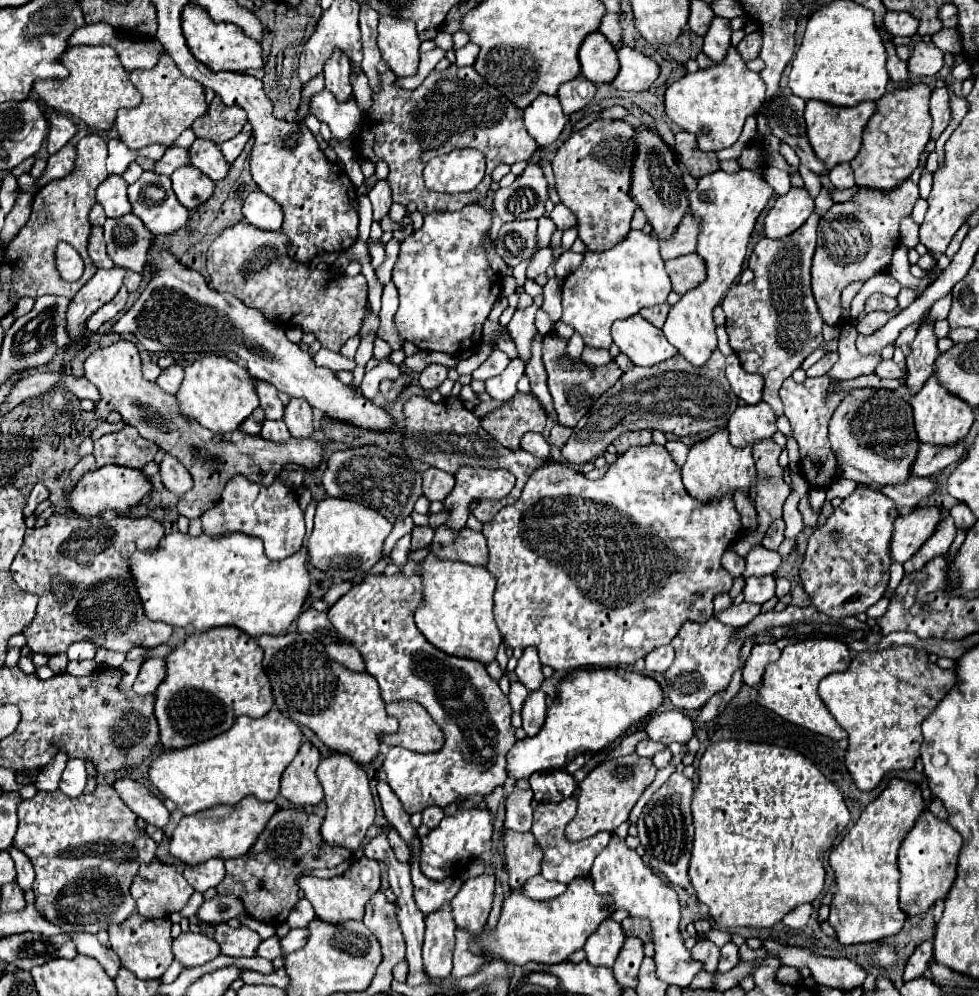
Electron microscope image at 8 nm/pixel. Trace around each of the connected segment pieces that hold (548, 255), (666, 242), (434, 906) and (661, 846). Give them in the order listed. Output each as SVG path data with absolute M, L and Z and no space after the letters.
M551 248L539 250L539 252L533 256L533 260L531 260L529 268L527 268L527 278L535 280L535 276L543 274L551 262L553 262L553 252L551 252Z
M685 214L685 218L679 222L677 230L669 238L657 238L657 240L659 240L659 252L661 252L663 260L691 254L691 252L695 252L697 222L693 222L691 214Z
M419 838L411 841L413 862L410 864L410 875L415 884L415 902L423 910L423 914L431 914L433 910L439 910L443 904L451 902L455 892L463 885L460 876L448 877L444 880L429 880L423 876L419 868Z
M673 772L669 780L651 796L645 804L637 828L639 840L645 848L643 862L649 868L659 870L663 876L669 878L671 884L677 884L685 890L691 890L689 882L689 858L693 848L693 816L691 816L691 798L693 798L693 780L685 778L681 772Z

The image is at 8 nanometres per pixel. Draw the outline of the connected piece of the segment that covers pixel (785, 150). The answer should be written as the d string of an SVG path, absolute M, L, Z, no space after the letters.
M781 143L779 153L785 158L785 160L791 166L798 168L800 164L799 157L796 152L786 143Z

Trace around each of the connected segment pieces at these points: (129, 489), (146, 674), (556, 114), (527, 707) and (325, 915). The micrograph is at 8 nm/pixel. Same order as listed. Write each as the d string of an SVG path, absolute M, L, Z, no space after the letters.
M103 466L83 474L83 478L75 484L75 488L65 492L65 500L71 506L71 510L79 516L97 516L105 514L107 510L117 510L117 514L125 514L127 508L137 506L149 492L151 484L141 470L123 466Z
M149 658L143 662L139 670L139 676L133 684L133 692L139 696L153 694L163 678L165 678L165 658Z
M539 94L525 110L525 128L539 142L539 146L547 146L555 142L565 128L565 114L555 96Z
M533 690L527 694L521 716L523 716L523 730L527 732L527 736L535 736L541 730L547 716L547 702L543 690Z
M359 858L351 864L351 868L347 872L343 872L341 876L329 878L329 880L321 880L321 878L315 878L315 876L301 876L299 888L303 890L305 898L315 908L317 918L321 918L325 922L361 920L363 912L365 912L365 904L379 890L379 880L381 880L379 876L381 876L379 862L369 860L369 858Z

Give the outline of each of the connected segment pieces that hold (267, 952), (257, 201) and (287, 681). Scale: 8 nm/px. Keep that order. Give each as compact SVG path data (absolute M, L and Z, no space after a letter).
M277 936L263 940L263 942L259 944L259 948L257 948L257 956L267 958L267 960L273 960L273 958L281 956L281 950L279 950L279 946L277 946Z
M261 190L251 192L243 200L243 218L245 222L257 226L259 230L279 230L283 222L283 214L277 202L273 202Z
M289 632L281 636L261 636L259 646L263 648L263 668L271 682L277 710L287 718L291 718L295 724L311 728L329 750L339 754L349 754L355 762L365 764L379 754L377 736L381 732L397 732L397 720L393 716L387 716L385 704L379 696L377 680L367 672L353 672L329 660L321 642L311 640L309 636L299 632Z

